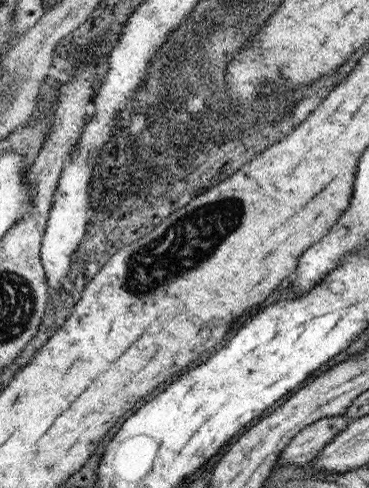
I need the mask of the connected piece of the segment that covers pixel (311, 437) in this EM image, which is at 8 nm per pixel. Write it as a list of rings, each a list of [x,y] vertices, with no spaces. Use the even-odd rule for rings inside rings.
[[[333,415],[307,425],[283,448],[273,465],[273,470],[277,466],[311,462],[321,453],[323,447],[331,443],[333,437],[348,427],[349,423],[351,421],[345,415]]]

